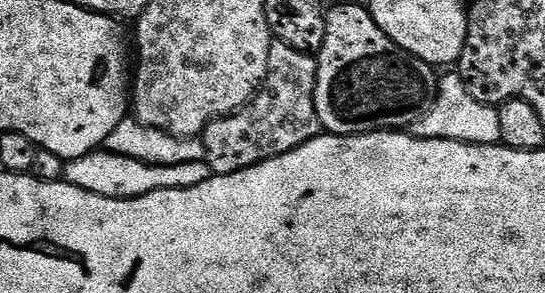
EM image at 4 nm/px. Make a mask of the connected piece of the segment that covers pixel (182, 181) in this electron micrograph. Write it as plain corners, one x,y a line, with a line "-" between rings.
104,147
83,155
79,159
71,159
65,163
63,180
75,187
83,187
83,191
91,191
91,195
103,195
107,199
135,199
139,195
151,195
151,191
175,191
183,187
196,187
209,177
214,176
207,162
175,163
173,167
159,167
151,163
139,163
139,159
127,159
127,155
115,155

